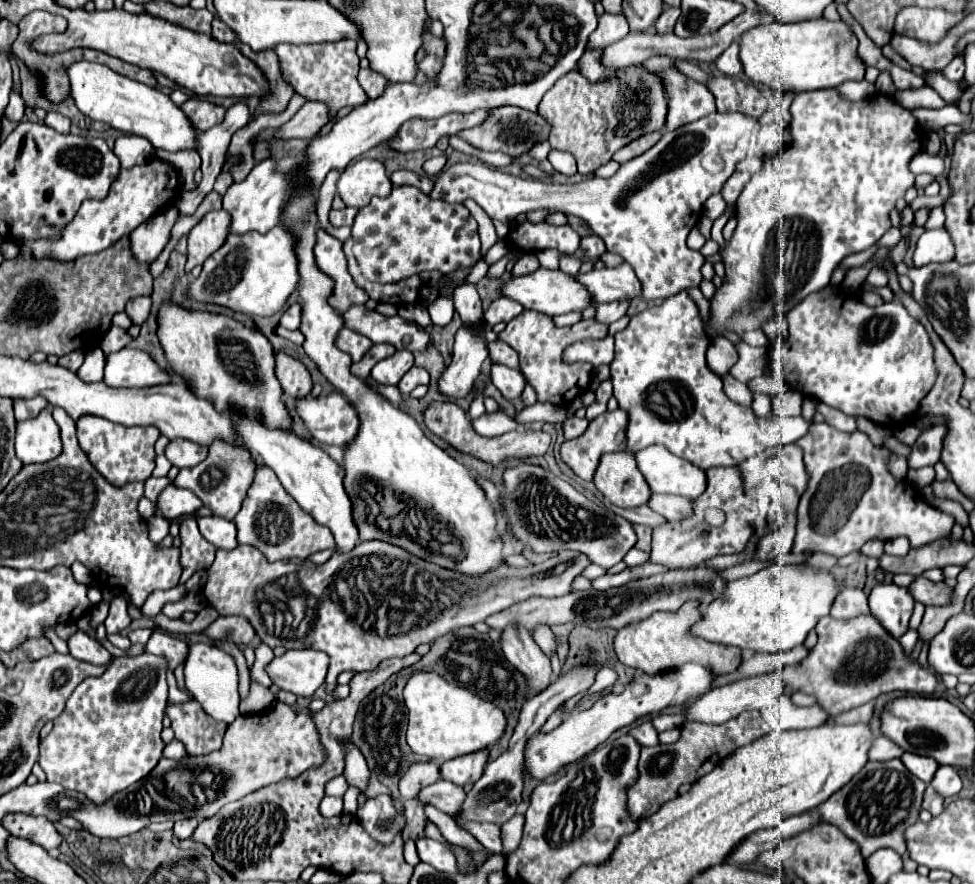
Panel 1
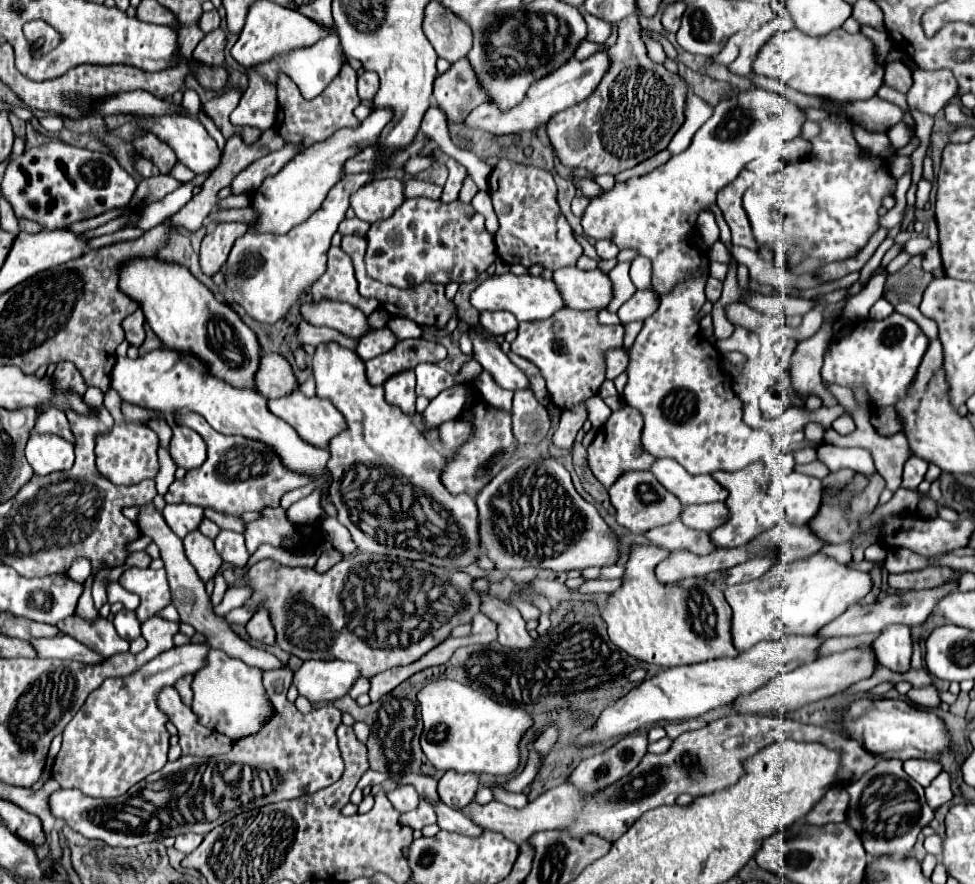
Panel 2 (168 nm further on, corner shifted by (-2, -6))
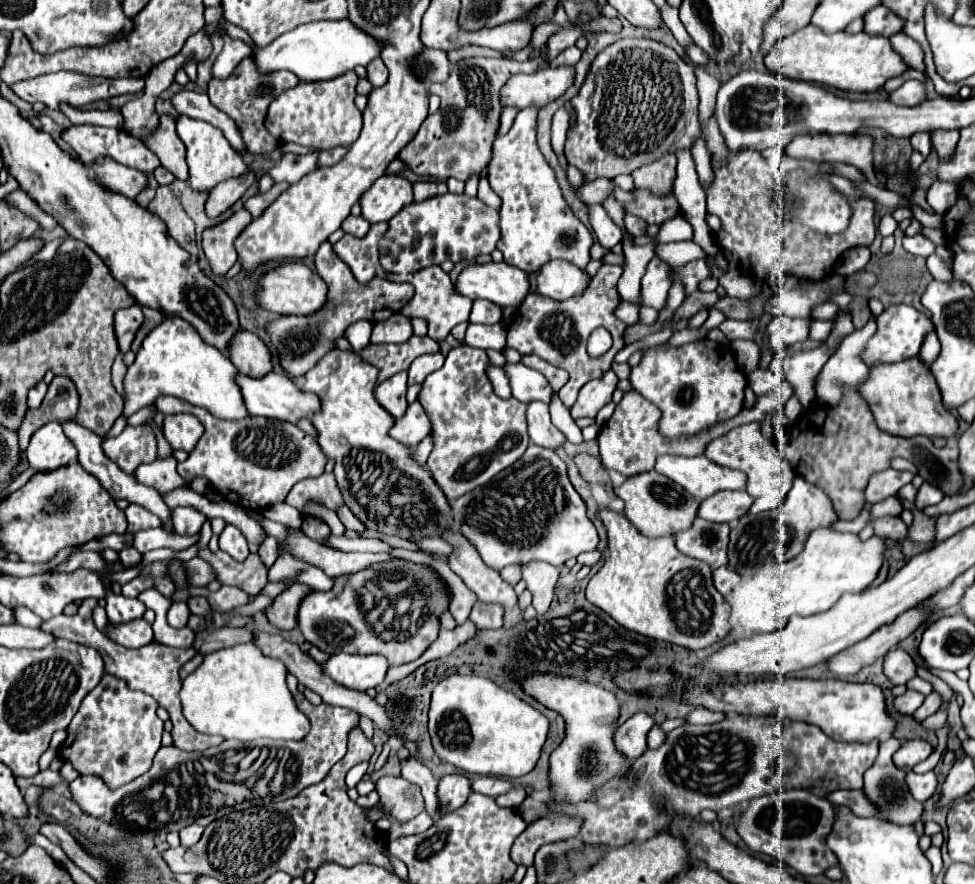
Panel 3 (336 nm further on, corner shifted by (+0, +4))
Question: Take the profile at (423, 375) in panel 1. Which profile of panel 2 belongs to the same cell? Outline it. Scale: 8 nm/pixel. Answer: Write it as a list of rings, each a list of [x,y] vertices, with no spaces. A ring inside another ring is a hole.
[[[419,363],[415,367],[417,373],[417,395],[425,395],[427,399],[433,399],[443,389],[451,387],[455,383],[455,377],[449,375],[445,369],[439,369],[433,363]]]

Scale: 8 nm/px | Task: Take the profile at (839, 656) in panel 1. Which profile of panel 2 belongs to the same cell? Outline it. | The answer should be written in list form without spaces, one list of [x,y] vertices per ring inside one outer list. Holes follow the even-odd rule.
[[[919,687],[919,689],[911,689],[909,691],[909,699],[921,707],[927,707],[927,709],[935,709],[941,699],[939,699],[939,693],[935,687]]]

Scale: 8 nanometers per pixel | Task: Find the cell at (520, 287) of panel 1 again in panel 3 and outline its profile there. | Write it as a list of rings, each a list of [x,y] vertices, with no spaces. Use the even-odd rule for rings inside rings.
[[[505,261],[475,263],[467,265],[459,273],[455,291],[463,297],[469,297],[471,301],[487,299],[499,307],[517,307],[521,305],[519,301],[523,301],[529,293],[529,275],[507,265]]]

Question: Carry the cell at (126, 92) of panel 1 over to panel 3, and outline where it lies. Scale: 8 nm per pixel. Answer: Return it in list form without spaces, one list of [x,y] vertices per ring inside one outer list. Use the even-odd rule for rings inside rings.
[[[179,117],[177,119],[177,133],[181,141],[187,147],[187,163],[189,163],[189,183],[197,191],[211,191],[219,181],[243,177],[249,173],[249,165],[243,161],[235,149],[231,149],[229,141],[221,133],[221,129],[215,129],[213,125],[207,125],[203,121],[191,119],[191,117]]]

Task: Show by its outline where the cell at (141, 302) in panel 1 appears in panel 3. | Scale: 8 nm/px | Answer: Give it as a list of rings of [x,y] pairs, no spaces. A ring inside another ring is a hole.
[[[133,305],[127,309],[119,309],[115,313],[115,337],[119,343],[121,353],[127,353],[131,347],[131,341],[137,333],[137,329],[143,323],[143,313],[141,313],[141,305]]]

